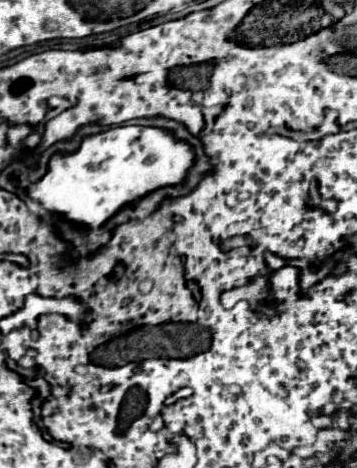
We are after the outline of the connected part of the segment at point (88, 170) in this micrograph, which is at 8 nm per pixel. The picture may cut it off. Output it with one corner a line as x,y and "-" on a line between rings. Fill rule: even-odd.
139,125
111,127
105,133
85,137
73,155
53,155
47,175
29,185
27,191
47,211
61,213
65,219
87,227
101,227
123,205
155,191
157,187
177,185
193,165
193,149
173,139
169,131

